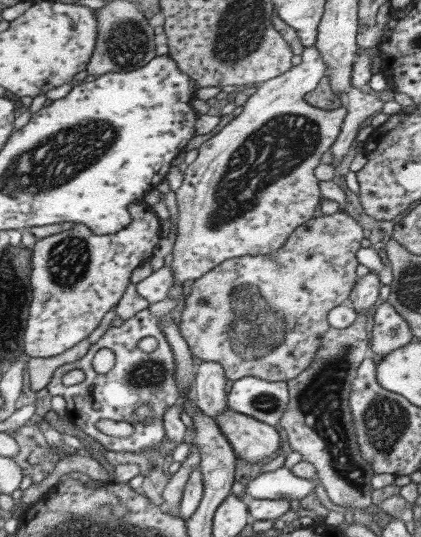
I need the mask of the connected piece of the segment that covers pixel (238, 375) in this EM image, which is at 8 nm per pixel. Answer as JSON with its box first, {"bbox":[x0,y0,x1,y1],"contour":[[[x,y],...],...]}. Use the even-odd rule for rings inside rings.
{"bbox":[177,211,364,382],"contour":[[[338,211],[332,215],[321,215],[319,217],[310,218],[307,222],[296,227],[294,231],[286,238],[286,241],[276,250],[263,256],[243,255],[237,258],[225,259],[222,263],[215,265],[200,277],[197,277],[191,285],[190,292],[182,298],[183,308],[181,309],[180,322],[177,326],[180,337],[187,343],[189,352],[193,359],[201,362],[218,363],[223,370],[226,379],[234,382],[251,376],[258,379],[264,379],[268,382],[288,382],[290,379],[296,378],[300,371],[304,371],[308,367],[308,363],[312,363],[316,348],[320,343],[320,336],[329,328],[326,315],[332,307],[344,304],[348,299],[354,282],[357,280],[355,267],[359,263],[356,261],[355,253],[360,248],[360,239],[364,237],[362,227],[358,225],[353,218],[347,214]]]}

